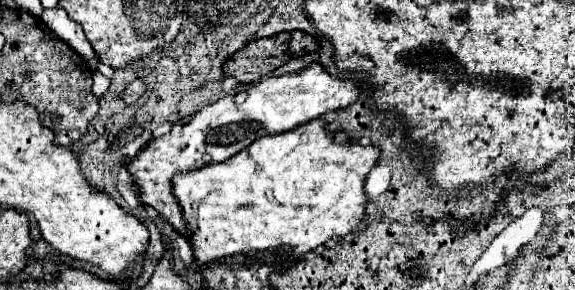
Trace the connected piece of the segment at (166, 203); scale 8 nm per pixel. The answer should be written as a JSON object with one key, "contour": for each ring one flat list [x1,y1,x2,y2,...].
{"contour":[[311,64,299,74,263,78,247,90,247,98,243,102,235,102,235,96,225,96,215,104,205,106,185,122,175,122,167,134,151,138,133,160,127,160,127,170,139,190,139,202,157,210,159,216,163,216,163,220,177,232,187,234,179,204,175,204,175,198,171,196,171,178,175,172,187,172,223,162,253,144,255,138,281,134,283,130,297,128,327,112,347,108,357,100,357,96,359,88,353,80,333,78,319,64]]}

